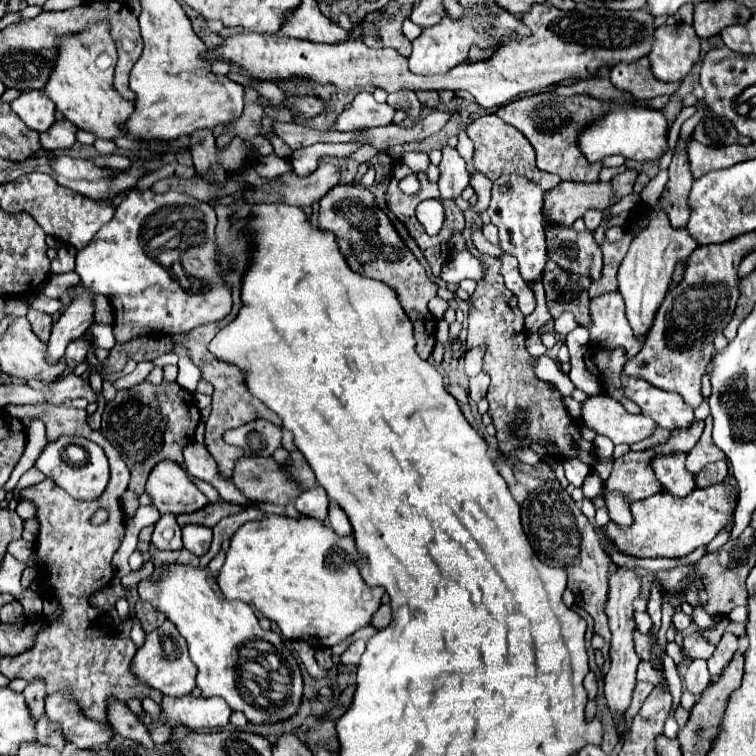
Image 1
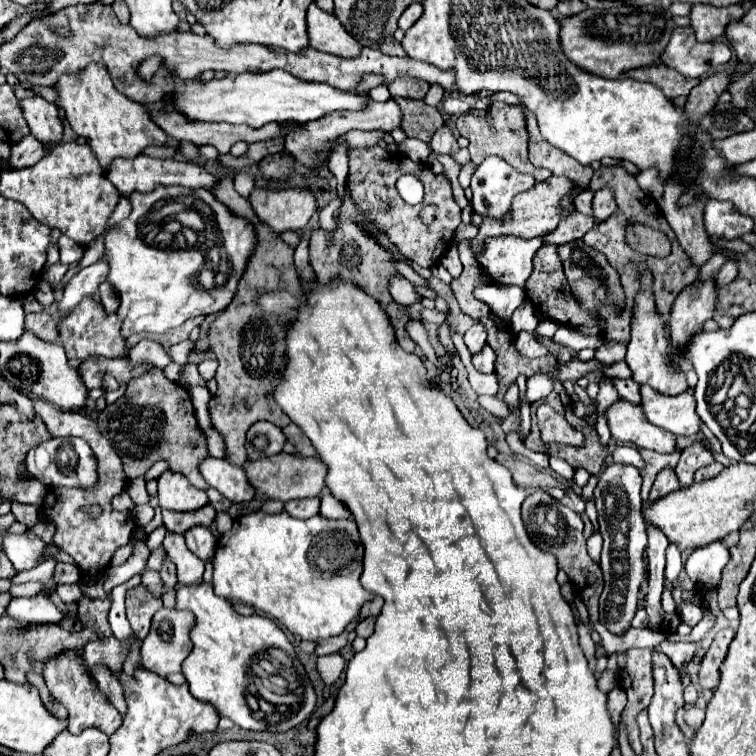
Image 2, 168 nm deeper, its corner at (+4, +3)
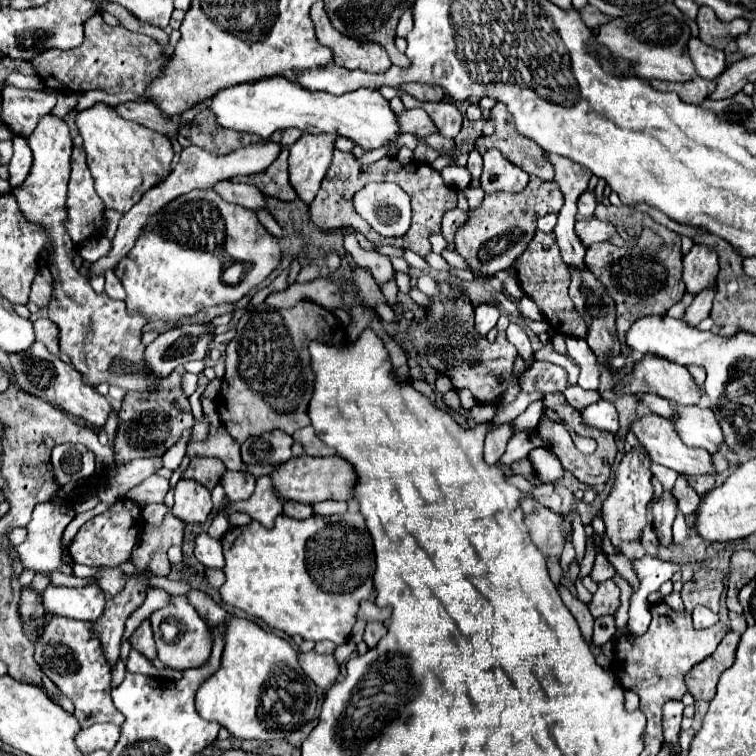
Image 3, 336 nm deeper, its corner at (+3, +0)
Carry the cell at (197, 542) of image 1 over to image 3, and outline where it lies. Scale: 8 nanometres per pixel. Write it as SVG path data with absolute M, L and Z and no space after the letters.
M199 533L195 539L195 557L201 565L205 567L217 567L223 569L223 551L221 551L221 541L211 537L209 533Z

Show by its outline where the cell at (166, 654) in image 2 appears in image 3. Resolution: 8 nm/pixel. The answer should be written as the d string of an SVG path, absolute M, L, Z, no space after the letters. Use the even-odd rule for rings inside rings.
M171 597L171 603L159 611L155 611L151 617L151 627L153 627L153 633L155 633L155 645L157 645L157 659L165 665L165 667L171 667L171 669L179 669L179 671L185 671L189 667L201 667L209 655L211 655L211 633L209 633L209 627L205 625L205 621L199 617L199 613L195 611L193 605L187 603L185 597ZM163 623L167 623L169 627L175 629L175 637L173 639L167 639L163 637Z

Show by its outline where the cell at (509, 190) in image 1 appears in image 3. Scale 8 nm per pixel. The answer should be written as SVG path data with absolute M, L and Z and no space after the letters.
M489 149L483 155L485 167L481 175L481 189L489 195L493 191L509 191L519 193L529 183L529 175L521 171L517 165L509 163L499 151Z

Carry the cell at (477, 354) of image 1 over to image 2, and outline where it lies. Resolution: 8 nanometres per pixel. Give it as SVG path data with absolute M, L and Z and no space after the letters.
M474 322L466 330L466 334L464 334L464 342L466 342L466 346L468 346L468 350L472 354L480 352L482 346L484 346L484 342L486 342L486 328L484 328L484 324L482 322Z

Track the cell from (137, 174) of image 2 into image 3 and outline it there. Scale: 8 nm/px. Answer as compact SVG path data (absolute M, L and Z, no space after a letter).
M221 181L221 183L215 183L211 189L217 191L217 195L221 195L229 203L237 203L237 205L243 205L247 209L265 207L261 191L257 187L253 187L253 185L233 183L233 181Z

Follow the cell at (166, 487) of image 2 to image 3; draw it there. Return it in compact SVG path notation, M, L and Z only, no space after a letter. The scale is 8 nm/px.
M181 479L175 489L175 505L171 513L185 523L203 523L211 513L211 493L197 481Z

